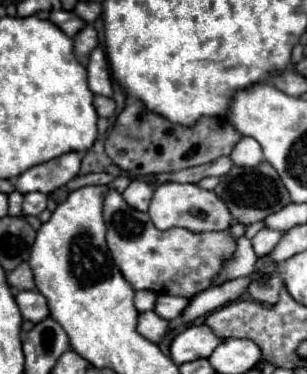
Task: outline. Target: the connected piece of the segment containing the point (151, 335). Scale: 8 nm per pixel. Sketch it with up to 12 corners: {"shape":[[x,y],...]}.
{"shape":[[154,311],[140,313],[138,333],[160,343],[170,333],[170,323]]}

